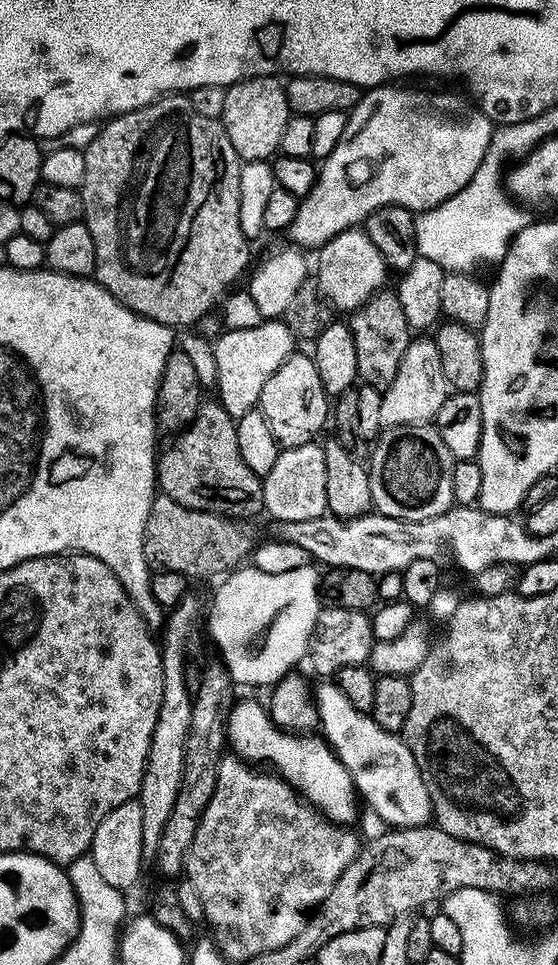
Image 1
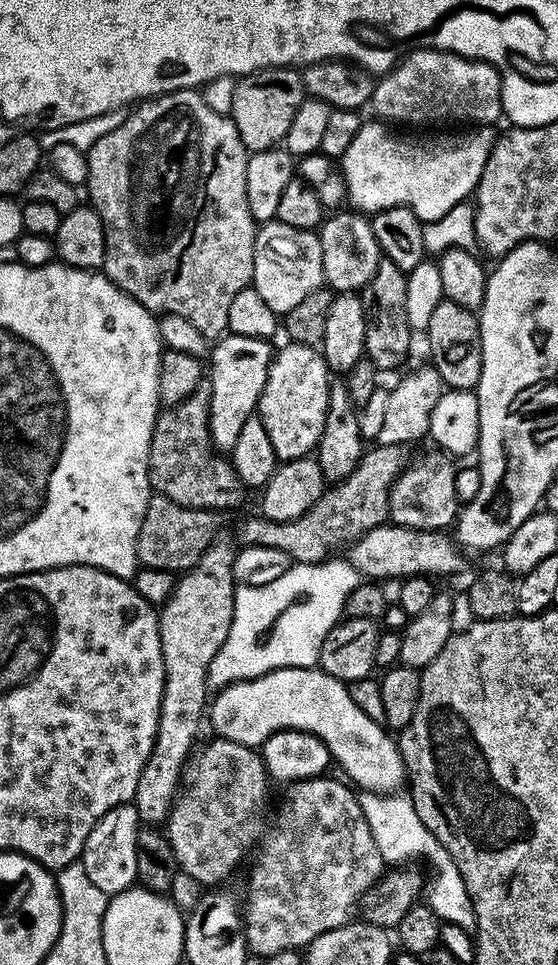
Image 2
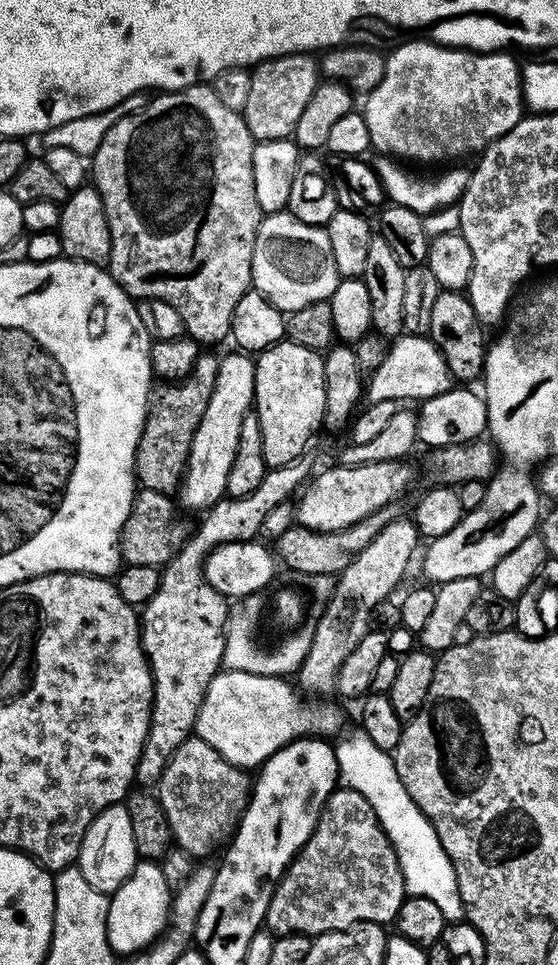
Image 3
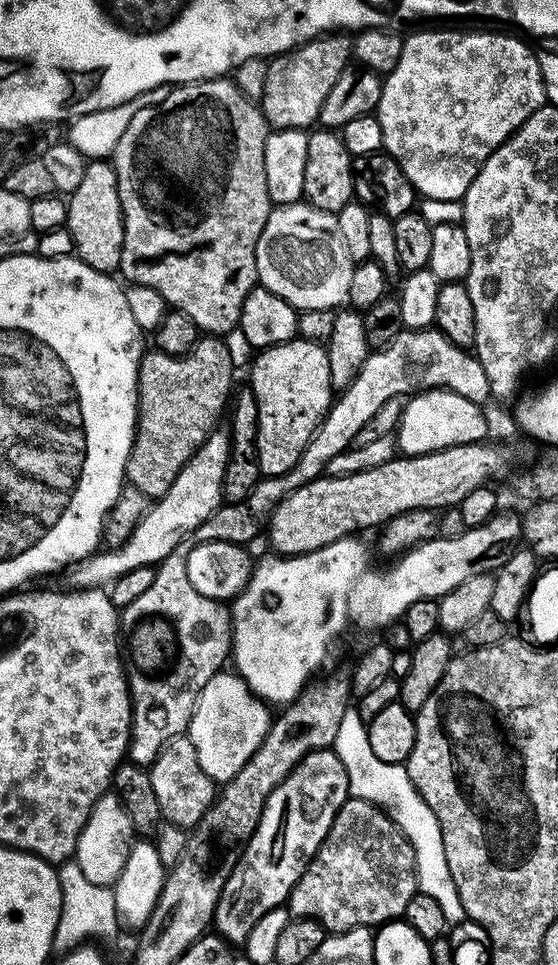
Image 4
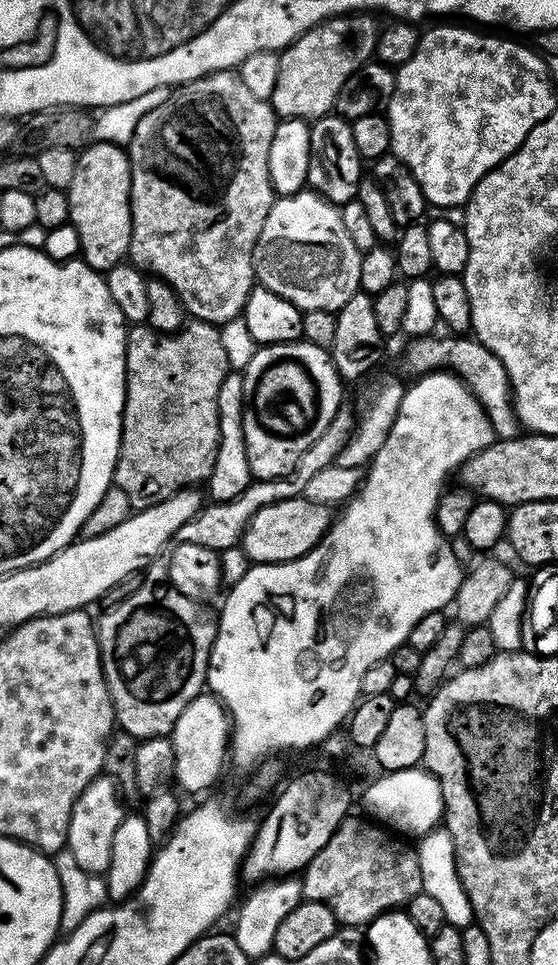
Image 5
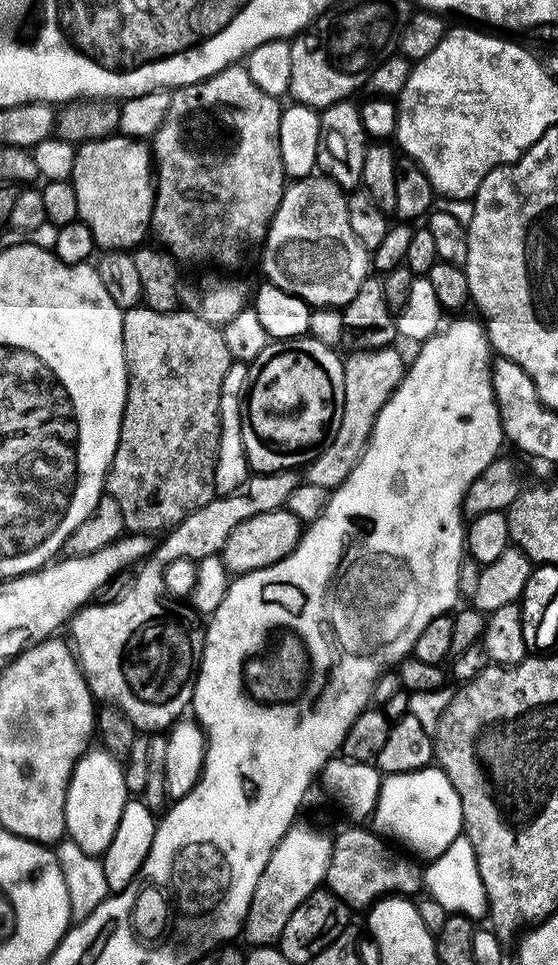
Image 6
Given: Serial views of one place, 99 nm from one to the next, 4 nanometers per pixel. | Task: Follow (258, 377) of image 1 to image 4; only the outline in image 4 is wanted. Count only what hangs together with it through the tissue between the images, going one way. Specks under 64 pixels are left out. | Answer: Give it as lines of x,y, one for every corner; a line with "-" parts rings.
213,430
208,433
200,449
192,455
190,462
186,462
186,466
182,466
178,478
174,478
174,486
170,486
166,495
159,497
149,507
147,514
140,519
138,526
124,543
108,550
112,552
97,551
91,556
85,556
67,569
69,585
72,588
108,586
104,584
126,575
127,572
136,572
147,564
159,565
161,560
172,553
174,546
188,539
194,529
202,526
202,522
206,522
216,513
216,509
222,504
222,482
230,455
229,433
220,431

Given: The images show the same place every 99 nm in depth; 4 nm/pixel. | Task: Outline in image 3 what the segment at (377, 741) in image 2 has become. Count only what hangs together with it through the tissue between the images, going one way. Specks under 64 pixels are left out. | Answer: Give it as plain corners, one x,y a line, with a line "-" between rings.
217,672
204,695
195,735
210,742
226,762
245,770
259,769
278,749
297,738
332,738
328,736
334,735
344,724
343,714
328,704
332,702
300,700
301,693
287,682
280,676

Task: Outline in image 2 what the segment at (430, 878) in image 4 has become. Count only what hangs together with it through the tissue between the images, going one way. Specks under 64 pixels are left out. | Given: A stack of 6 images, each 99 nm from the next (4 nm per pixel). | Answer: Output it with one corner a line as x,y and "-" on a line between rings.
378,792
359,793
362,814
366,814
366,822
370,822
370,834
374,834
374,842
378,842
378,850
382,854
385,865
400,866
403,860
416,860
425,856
432,863
436,877
426,884
426,902
436,911
443,923
457,924
469,930
476,927
476,915
472,909
472,899
468,897
466,886
460,877
460,871
450,854
426,830
426,826
418,818
411,799
404,794
381,794

